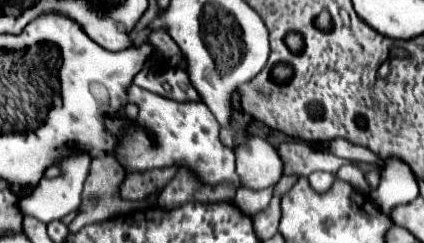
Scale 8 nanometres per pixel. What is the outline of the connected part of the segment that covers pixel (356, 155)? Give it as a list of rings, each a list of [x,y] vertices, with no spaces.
[[[344,138],[332,140],[330,144],[326,144],[326,150],[330,150],[332,154],[336,154],[344,160],[350,160],[350,162],[366,162],[366,164],[374,164],[374,166],[384,166],[384,160],[378,158],[372,150],[358,146],[358,144],[352,144]]]

